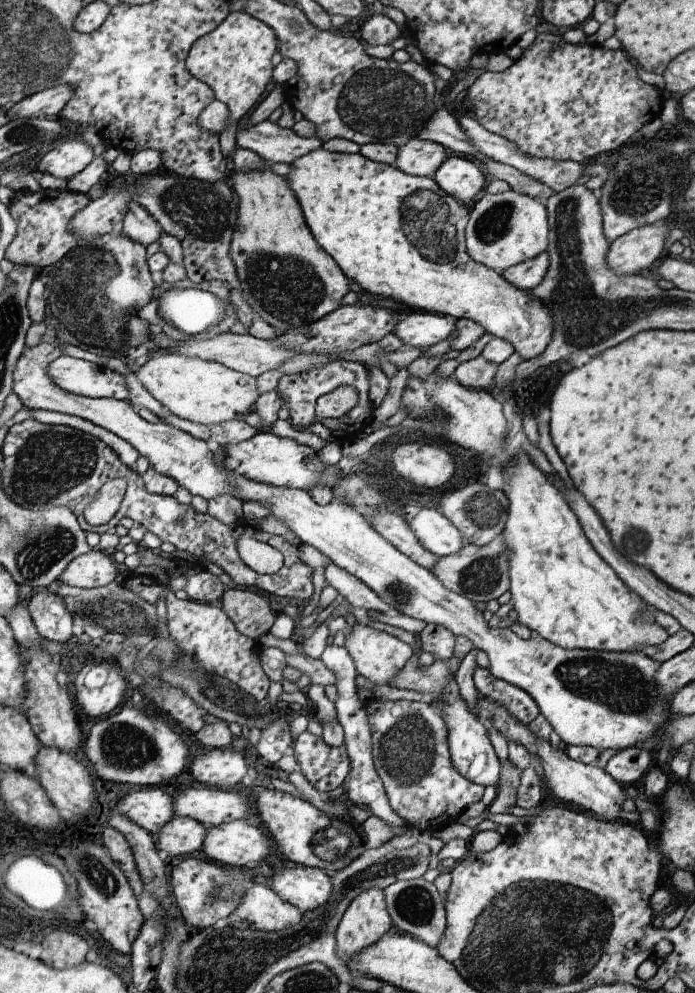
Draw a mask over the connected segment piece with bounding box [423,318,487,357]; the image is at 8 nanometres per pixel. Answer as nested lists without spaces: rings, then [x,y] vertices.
[[[455,318],[456,328],[450,336],[443,338],[440,342],[431,346],[428,352],[423,356],[432,356],[436,354],[447,353],[450,350],[463,350],[468,348],[470,344],[474,344],[480,336],[487,330],[477,322],[465,318]]]

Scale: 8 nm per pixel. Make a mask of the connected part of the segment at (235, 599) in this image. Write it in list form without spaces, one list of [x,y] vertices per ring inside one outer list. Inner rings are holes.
[[[250,589],[224,591],[219,605],[238,632],[255,641],[269,632],[276,617],[269,603]]]

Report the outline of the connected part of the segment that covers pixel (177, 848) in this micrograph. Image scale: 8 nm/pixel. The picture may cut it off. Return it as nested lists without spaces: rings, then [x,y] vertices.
[[[174,816],[155,834],[154,844],[165,857],[186,856],[201,850],[207,829],[193,818]]]

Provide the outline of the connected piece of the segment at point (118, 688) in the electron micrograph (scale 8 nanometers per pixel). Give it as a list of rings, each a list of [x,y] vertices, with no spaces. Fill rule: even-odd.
[[[103,661],[86,665],[77,675],[72,688],[79,708],[87,716],[104,716],[114,710],[124,694],[124,680],[118,674],[116,664]]]

